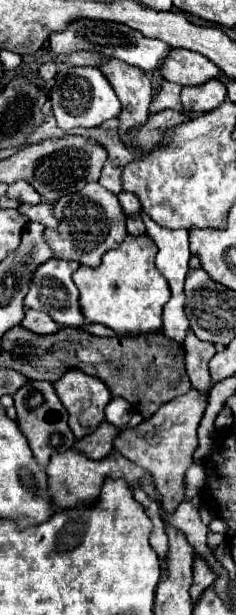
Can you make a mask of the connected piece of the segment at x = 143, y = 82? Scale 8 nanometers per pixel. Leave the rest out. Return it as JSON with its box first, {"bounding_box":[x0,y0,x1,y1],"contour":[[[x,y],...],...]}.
{"bounding_box":[99,59,153,147],"contour":[[[105,59],[105,65],[99,65],[99,69],[105,73],[123,105],[119,115],[119,129],[123,143],[129,147],[131,143],[127,139],[127,129],[139,127],[149,117],[149,103],[153,97],[151,81],[141,69],[129,67],[117,59]]]}

